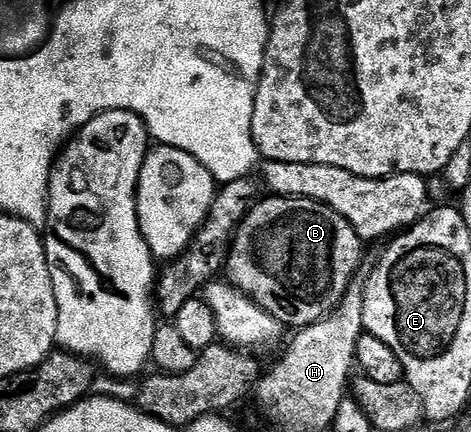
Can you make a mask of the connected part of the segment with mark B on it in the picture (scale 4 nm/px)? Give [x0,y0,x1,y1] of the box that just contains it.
[226,195,365,330]

